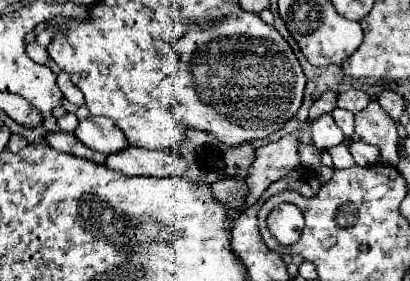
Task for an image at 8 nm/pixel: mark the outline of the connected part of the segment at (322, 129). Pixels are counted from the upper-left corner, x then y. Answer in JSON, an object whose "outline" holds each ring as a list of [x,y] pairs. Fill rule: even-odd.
{"outline":[[[326,114],[322,118],[318,118],[312,126],[312,142],[316,144],[316,148],[320,150],[326,150],[326,148],[332,148],[332,146],[338,146],[344,142],[344,134],[342,130],[336,126],[332,114]]]}

